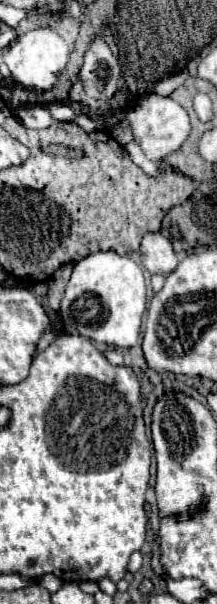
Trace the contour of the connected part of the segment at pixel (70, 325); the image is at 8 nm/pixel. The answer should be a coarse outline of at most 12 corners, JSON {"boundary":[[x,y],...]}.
{"boundary":[[96,251],[72,271],[64,327],[134,347],[146,279],[128,255]]}

